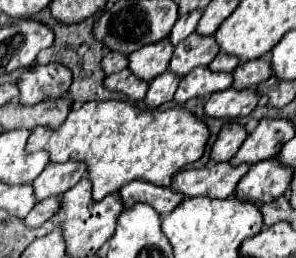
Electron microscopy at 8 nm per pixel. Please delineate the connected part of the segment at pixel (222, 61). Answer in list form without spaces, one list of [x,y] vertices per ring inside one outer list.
[[[218,53],[216,55],[216,59],[208,65],[210,67],[210,71],[224,71],[224,73],[232,73],[234,69],[236,69],[236,65],[238,65],[240,61],[236,61],[236,57],[230,57],[230,55],[224,55],[224,53]]]

